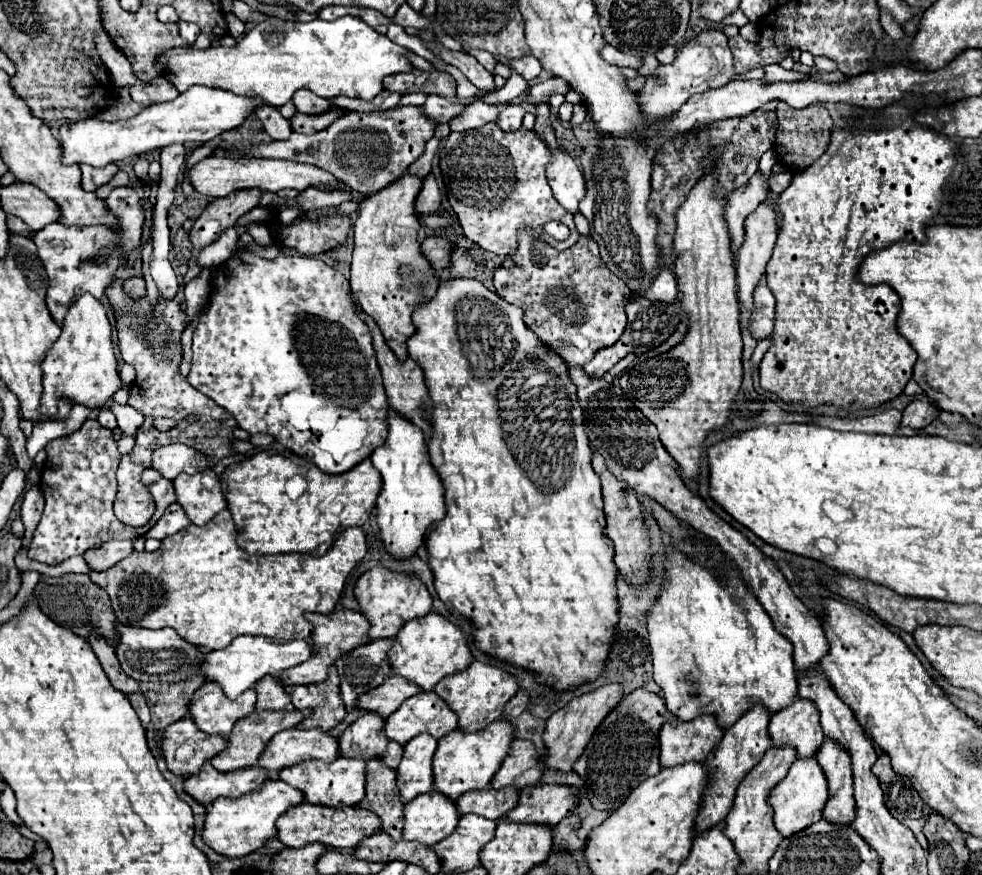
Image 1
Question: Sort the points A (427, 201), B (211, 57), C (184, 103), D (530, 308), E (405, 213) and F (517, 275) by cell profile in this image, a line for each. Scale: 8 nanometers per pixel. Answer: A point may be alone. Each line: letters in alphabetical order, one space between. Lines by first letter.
A
B
C
D F
E

